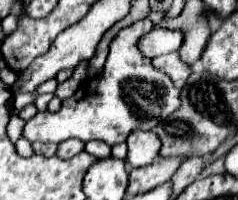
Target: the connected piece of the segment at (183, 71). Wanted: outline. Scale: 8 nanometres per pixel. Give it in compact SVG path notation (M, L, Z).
M172 52L172 54L164 54L164 56L160 56L160 58L154 58L152 64L154 64L158 70L164 70L176 84L186 82L188 76L192 74L192 68L180 60L178 52Z

